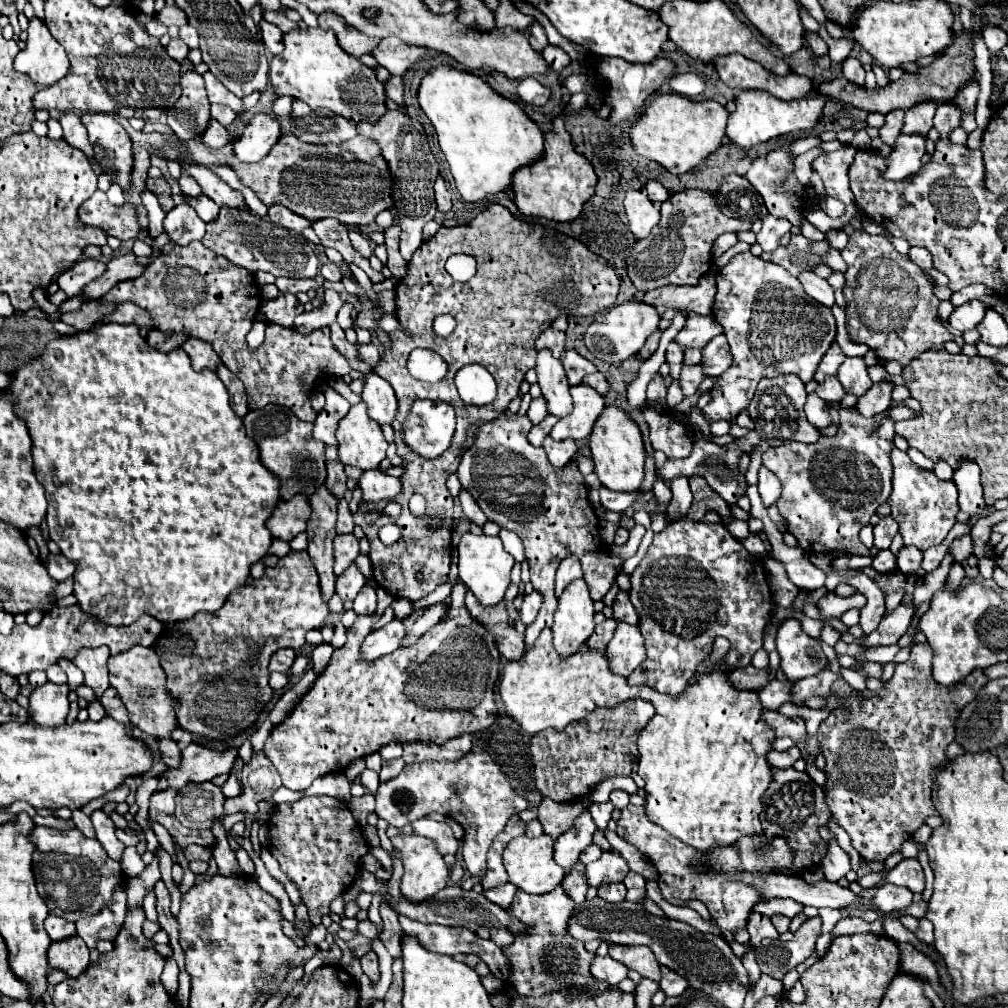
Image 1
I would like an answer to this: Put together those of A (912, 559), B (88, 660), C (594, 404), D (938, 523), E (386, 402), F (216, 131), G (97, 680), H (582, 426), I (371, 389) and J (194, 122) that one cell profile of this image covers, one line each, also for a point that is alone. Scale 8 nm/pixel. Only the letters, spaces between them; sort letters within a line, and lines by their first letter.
A
B G
C H
D
E I
F
J

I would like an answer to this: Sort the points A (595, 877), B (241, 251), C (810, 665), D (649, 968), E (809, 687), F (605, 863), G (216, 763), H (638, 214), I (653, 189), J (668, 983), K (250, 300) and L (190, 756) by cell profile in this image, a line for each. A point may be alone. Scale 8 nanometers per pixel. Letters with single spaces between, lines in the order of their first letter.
A F
B
C
D
E
G L
H
I
J
K

